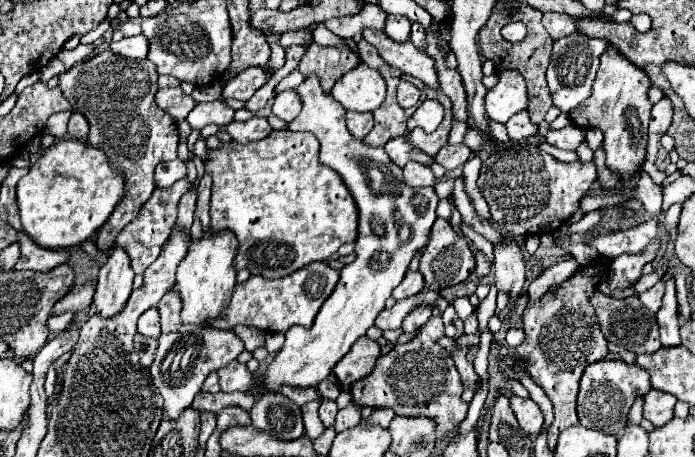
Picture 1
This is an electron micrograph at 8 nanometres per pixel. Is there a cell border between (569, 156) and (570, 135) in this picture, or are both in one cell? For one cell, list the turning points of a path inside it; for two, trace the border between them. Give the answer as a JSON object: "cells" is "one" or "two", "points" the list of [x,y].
{"cells":"two","points":[[546,143],[549,143],[550,145],[556,146],[557,148],[563,150],[577,151]]}

